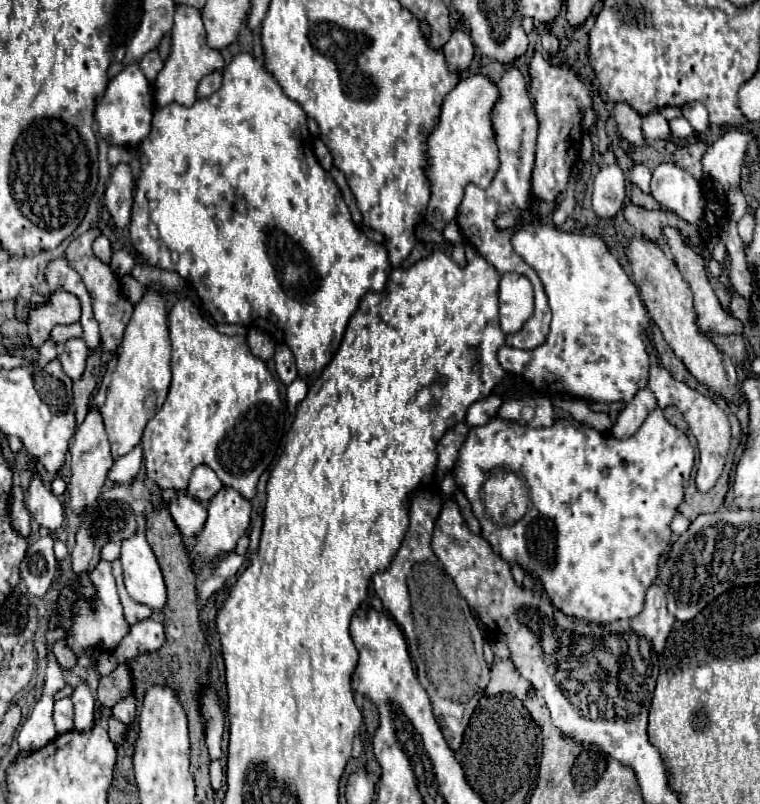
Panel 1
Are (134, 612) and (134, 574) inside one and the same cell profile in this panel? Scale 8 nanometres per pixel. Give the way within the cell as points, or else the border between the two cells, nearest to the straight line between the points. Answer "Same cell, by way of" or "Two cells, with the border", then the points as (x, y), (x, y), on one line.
Two cells, with the border (119, 559), (122, 562), (124, 585), (129, 596), (135, 602), (152, 608), (155, 614)

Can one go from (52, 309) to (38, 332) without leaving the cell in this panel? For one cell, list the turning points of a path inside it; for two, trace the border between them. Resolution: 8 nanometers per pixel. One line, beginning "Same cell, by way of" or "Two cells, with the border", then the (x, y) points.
Same cell, by way of (44, 321)

